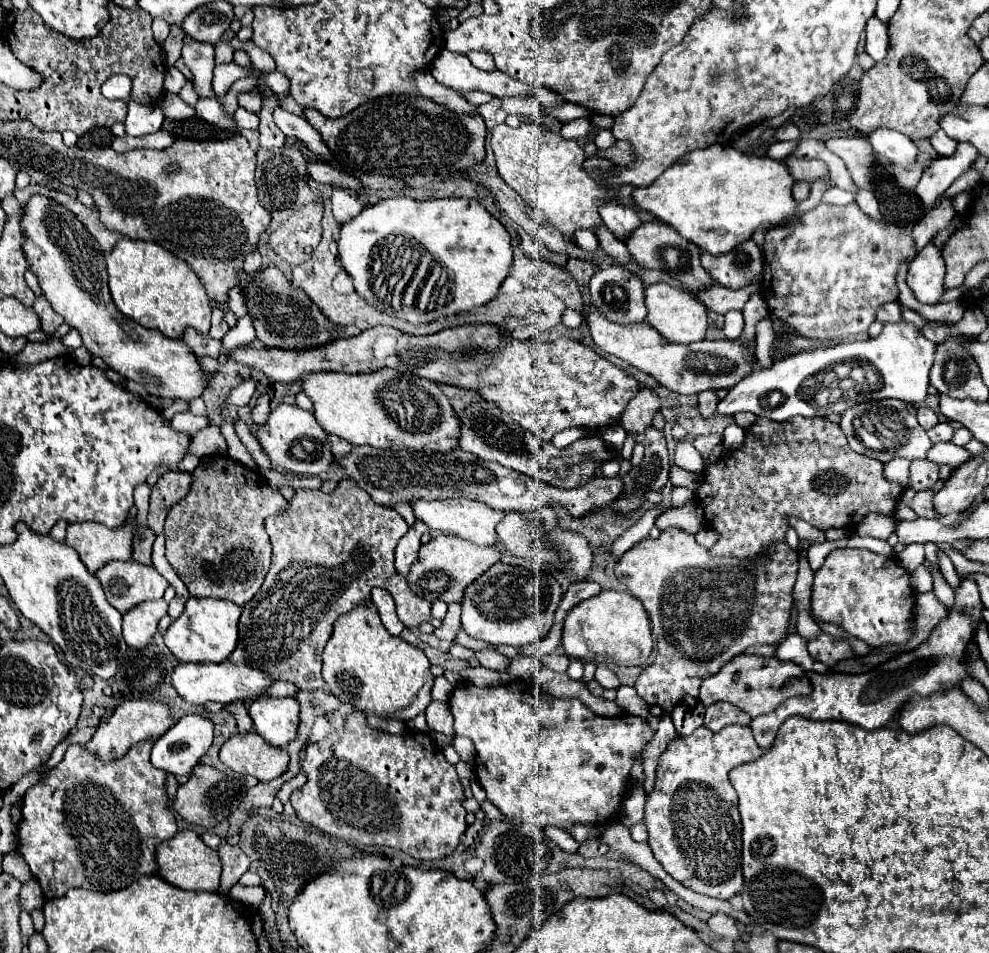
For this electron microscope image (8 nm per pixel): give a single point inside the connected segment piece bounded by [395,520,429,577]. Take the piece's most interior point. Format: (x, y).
(407, 550)

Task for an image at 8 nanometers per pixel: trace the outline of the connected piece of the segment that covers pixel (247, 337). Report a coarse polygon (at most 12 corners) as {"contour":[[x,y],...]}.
{"contour":[[245,315],[223,337],[227,349],[243,347],[255,339],[253,317]]}

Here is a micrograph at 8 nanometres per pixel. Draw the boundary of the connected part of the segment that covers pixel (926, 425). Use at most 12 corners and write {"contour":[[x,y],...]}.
{"contour":[[919,409],[917,421],[925,431],[939,423],[933,409]]}

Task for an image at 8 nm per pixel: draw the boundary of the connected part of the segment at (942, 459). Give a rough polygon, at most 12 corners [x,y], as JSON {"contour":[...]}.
{"contour":[[937,443],[927,459],[957,469],[971,453],[955,443]]}

